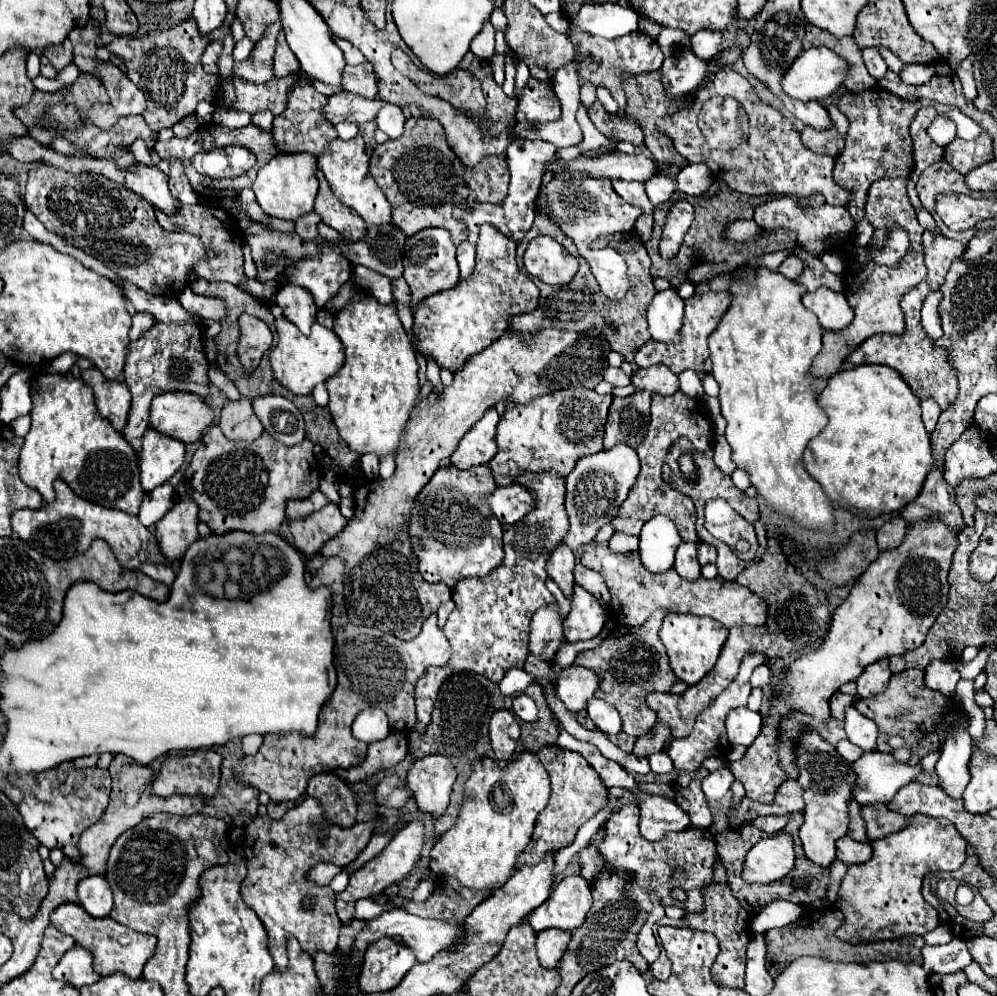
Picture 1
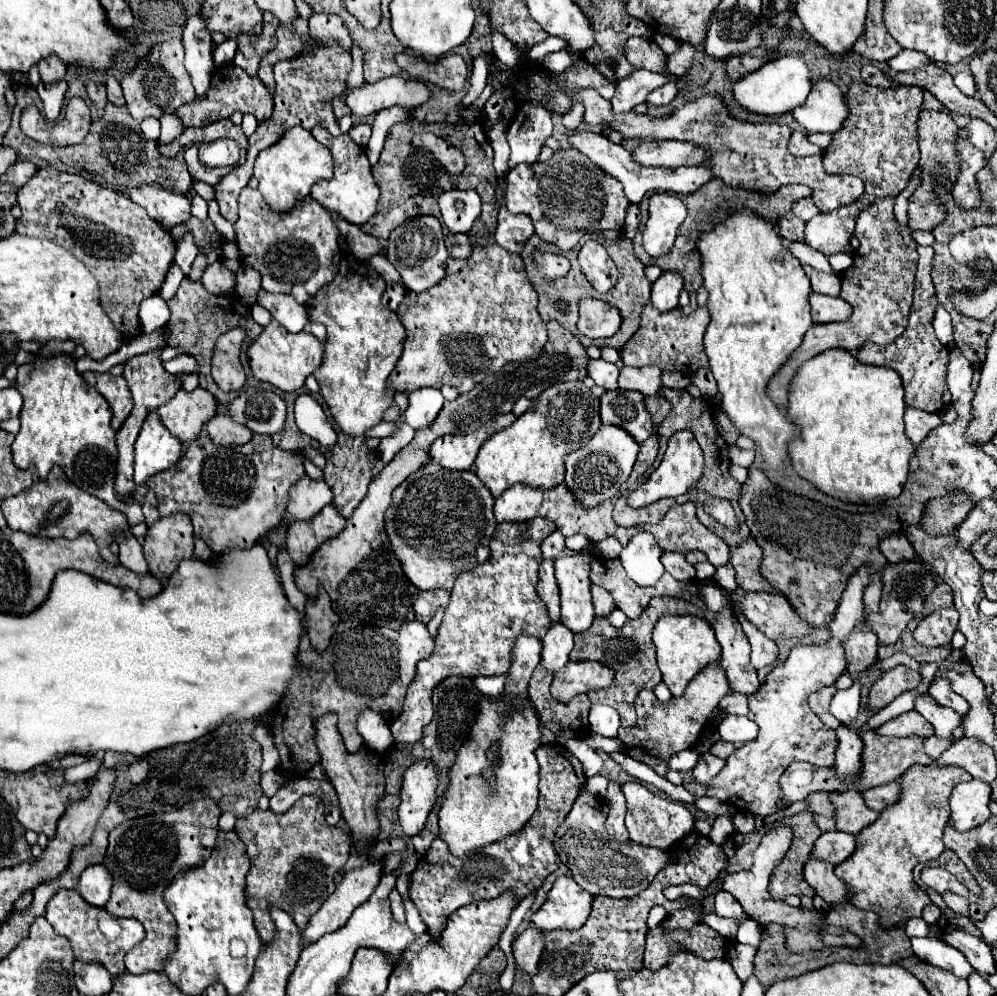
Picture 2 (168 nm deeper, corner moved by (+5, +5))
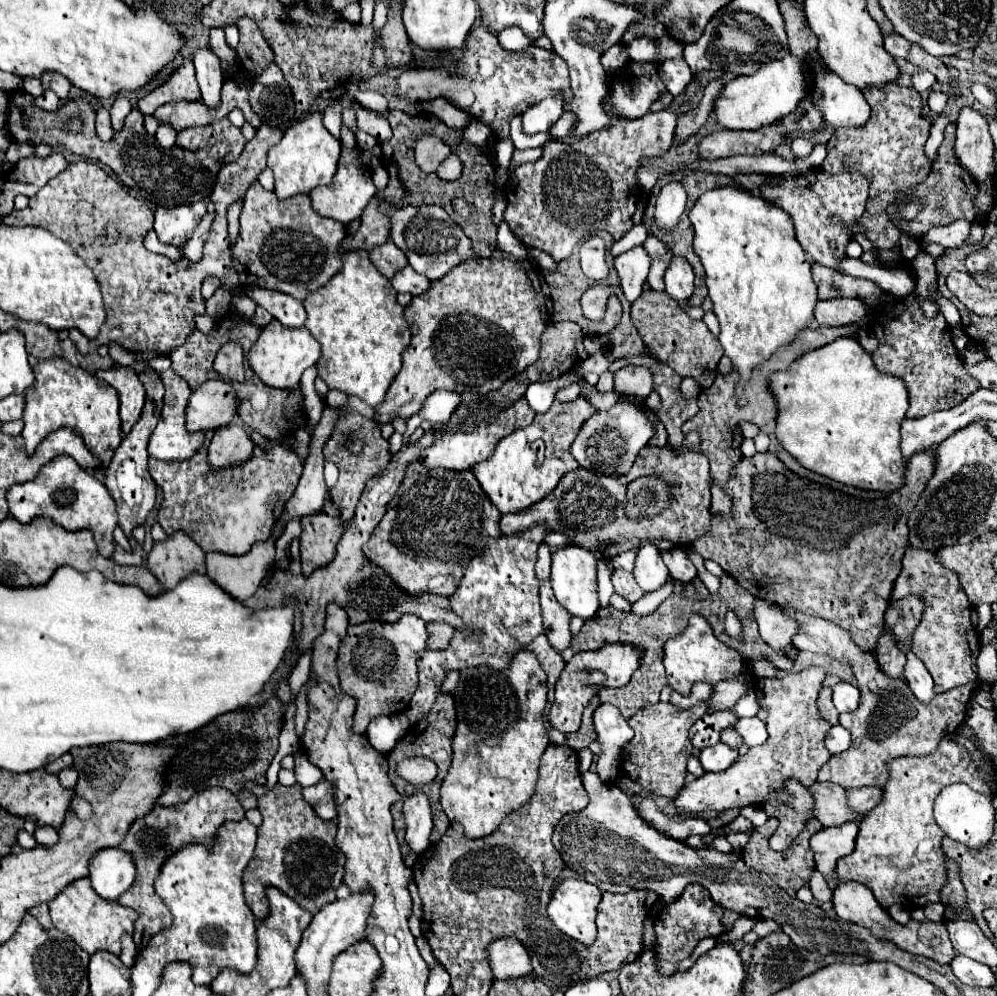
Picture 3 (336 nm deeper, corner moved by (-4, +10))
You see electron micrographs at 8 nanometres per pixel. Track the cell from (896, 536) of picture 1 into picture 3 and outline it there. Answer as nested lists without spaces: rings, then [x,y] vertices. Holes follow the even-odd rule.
[[[905,546],[903,568],[893,586],[893,598],[905,598],[917,592],[925,602],[925,612],[913,634],[913,654],[923,660],[925,668],[935,680],[935,692],[941,694],[955,686],[963,686],[967,682],[979,682],[977,656],[979,656],[979,634],[973,630],[969,616],[971,604],[967,594],[959,582],[959,576],[945,568],[935,552],[915,546]]]

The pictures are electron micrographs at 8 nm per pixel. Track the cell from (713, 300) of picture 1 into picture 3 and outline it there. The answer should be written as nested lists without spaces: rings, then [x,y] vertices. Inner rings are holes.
[[[651,288],[633,302],[631,320],[649,354],[671,366],[679,376],[695,378],[701,388],[709,388],[713,384],[717,376],[715,368],[723,356],[723,350],[703,320],[689,318],[683,306],[677,300],[671,300],[667,292],[657,292]]]

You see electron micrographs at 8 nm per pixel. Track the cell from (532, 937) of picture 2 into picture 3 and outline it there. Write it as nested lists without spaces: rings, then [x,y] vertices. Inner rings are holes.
[[[499,938],[489,948],[489,962],[495,980],[519,978],[533,974],[531,956],[517,938]]]

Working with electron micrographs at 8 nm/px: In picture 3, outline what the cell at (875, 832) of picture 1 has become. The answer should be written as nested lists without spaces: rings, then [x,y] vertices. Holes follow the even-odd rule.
[[[811,784],[815,794],[815,818],[823,826],[841,826],[845,822],[861,822],[865,814],[857,814],[847,804],[847,790],[839,784]]]

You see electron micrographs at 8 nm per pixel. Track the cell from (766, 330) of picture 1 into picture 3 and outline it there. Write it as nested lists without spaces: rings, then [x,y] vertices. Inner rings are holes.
[[[723,186],[701,194],[689,212],[689,220],[695,230],[693,246],[705,266],[705,282],[713,300],[713,312],[717,314],[721,326],[717,340],[725,356],[733,362],[733,370],[739,374],[739,382],[735,386],[737,404],[747,406],[745,384],[749,382],[753,368],[769,360],[777,348],[793,342],[797,334],[813,320],[817,286],[811,276],[811,264],[805,256],[805,250],[795,238],[789,214],[767,202],[765,198],[753,196],[741,188]]]

